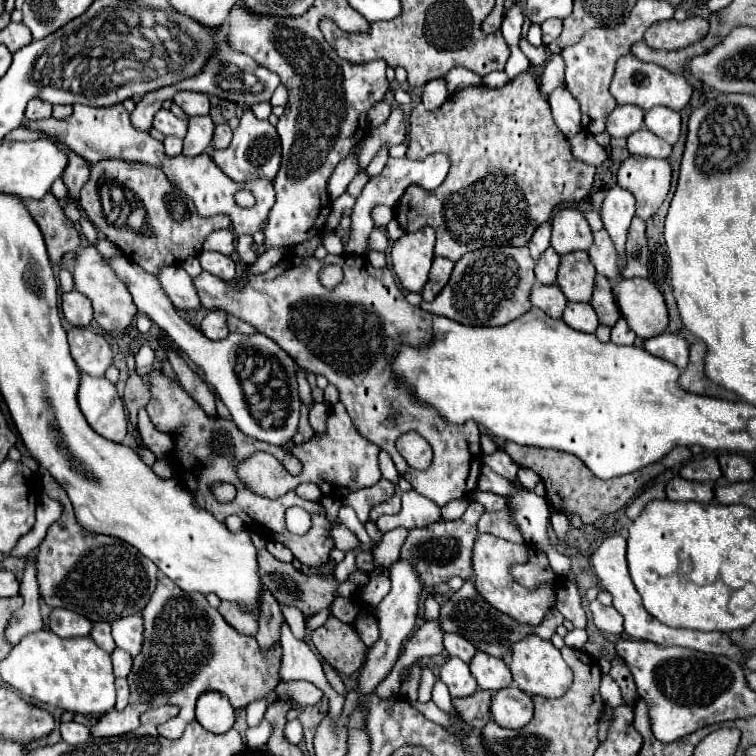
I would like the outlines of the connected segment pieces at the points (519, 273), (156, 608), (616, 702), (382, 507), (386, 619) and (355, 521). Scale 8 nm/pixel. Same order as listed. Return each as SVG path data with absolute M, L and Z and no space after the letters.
M487 246L465 254L455 262L451 280L433 302L419 306L437 316L447 316L467 326L503 326L525 312L529 312L529 292L535 284L533 258L527 248L515 246Z
M159 576L157 588L143 610L145 642L141 654L133 660L127 676L131 688L131 702L125 710L111 710L93 726L93 736L109 738L135 732L139 716L149 706L179 704L179 724L185 730L193 720L195 700L207 690L221 692L229 698L233 708L245 708L253 700L265 698L279 684L281 648L275 646L263 652L255 638L235 632L221 614L209 606L203 594L183 592L167 576Z
M603 674L603 678L601 678L601 698L611 708L617 708L617 706L625 704L619 686L615 684L615 680L611 680L609 674Z
M395 494L391 500L385 500L383 504L377 504L375 508L371 508L371 520L377 520L383 514L395 514L399 512L399 494Z
M397 560L389 566L391 572L391 592L381 600L381 604L377 606L377 620L379 620L379 628L381 628L381 638L375 646L369 648L363 672L359 676L359 692L361 694L373 694L373 690L377 688L377 684L391 672L391 668L395 666L401 646L403 642L409 638L411 628L415 628L417 624L417 614L419 614L419 598L423 592L419 574L415 574L415 570L411 568L409 560Z
M343 506L341 510L339 510L339 520L361 540L363 543L371 544L372 546L376 546L376 544L370 539L367 532L365 532L365 528L363 528L363 524L359 522L359 518L355 516L355 512L349 508L349 506Z

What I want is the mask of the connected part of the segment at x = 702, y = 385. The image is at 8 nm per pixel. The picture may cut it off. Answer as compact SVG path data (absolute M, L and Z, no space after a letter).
M695 342L689 348L689 366L681 372L679 376L679 386L685 392L691 394L701 394L701 396L711 396L711 398L723 398L729 402L739 402L739 396L735 392L727 392L723 386L713 384L707 380L703 372L703 362L705 362L705 344Z

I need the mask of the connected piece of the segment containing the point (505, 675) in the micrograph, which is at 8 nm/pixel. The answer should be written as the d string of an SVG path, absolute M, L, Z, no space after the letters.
M477 652L473 656L473 660L469 662L471 666L471 672L473 676L477 678L477 684L479 688L483 690L501 690L501 688L507 688L513 684L513 678L511 678L511 670L507 668L507 664L495 656L489 656L489 654L483 654L483 652Z

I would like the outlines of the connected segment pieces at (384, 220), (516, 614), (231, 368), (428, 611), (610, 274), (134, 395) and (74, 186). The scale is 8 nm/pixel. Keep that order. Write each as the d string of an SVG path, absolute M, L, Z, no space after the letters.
M377 206L377 208L373 210L373 220L375 220L375 224L377 224L379 228L387 226L391 218L393 218L393 210L391 210L389 206Z
M481 534L473 548L473 572L475 572L475 586L479 594L497 610L513 616L521 624L539 624L547 610L555 608L555 592L549 584L541 584L539 588L523 588L515 582L509 568L511 564L525 564L527 562L527 548L525 544L513 544L491 534Z
M127 256L109 260L109 266L127 284L137 310L141 314L147 314L203 370L207 382L217 390L221 402L229 408L233 422L243 434L269 442L273 446L289 446L293 442L299 426L301 406L295 382L297 364L291 356L287 356L287 352L283 352L283 348L279 348L279 344L259 332L255 332L253 336L231 332L223 340L209 340L179 316L169 296L159 286L157 276L147 274Z
M429 595L424 602L424 617L427 621L436 620L439 617L440 605L433 595Z
M599 230L593 234L595 240L589 248L589 258L595 264L597 272L603 274L609 280L617 280L619 278L619 270L617 270L617 250L607 234L607 230Z
M127 354L125 360L127 360L127 368L129 368L129 378L127 378L127 386L123 392L123 400L129 410L131 424L137 424L137 410L147 406L147 400L151 398L151 390L149 390L149 384L135 370L135 356Z
M67 149L68 164L67 170L63 172L63 182L67 186L67 190L71 192L71 196L77 200L79 198L79 190L81 186L89 180L89 168L91 164L87 164L79 155L70 149Z

